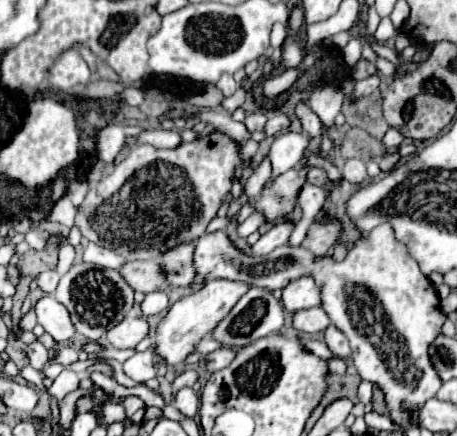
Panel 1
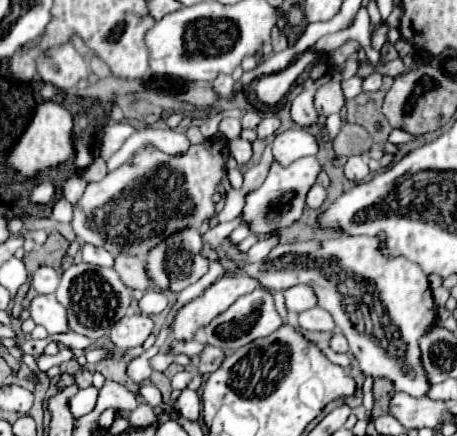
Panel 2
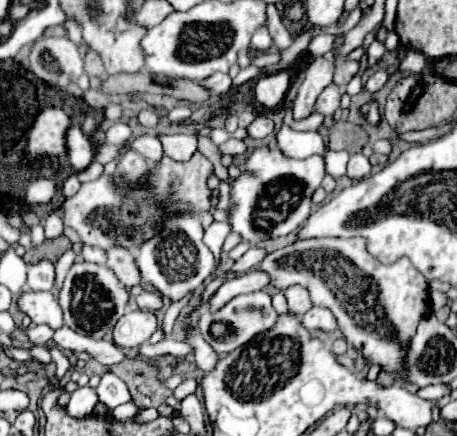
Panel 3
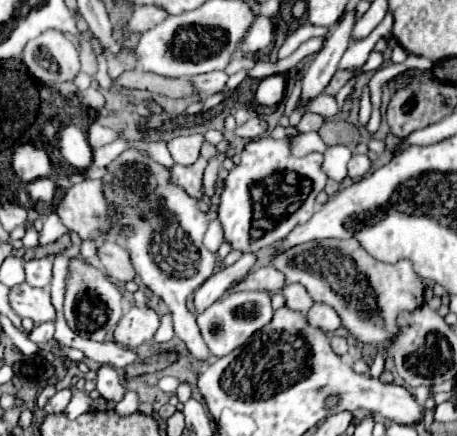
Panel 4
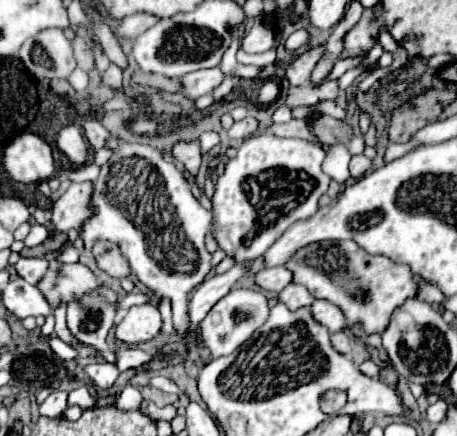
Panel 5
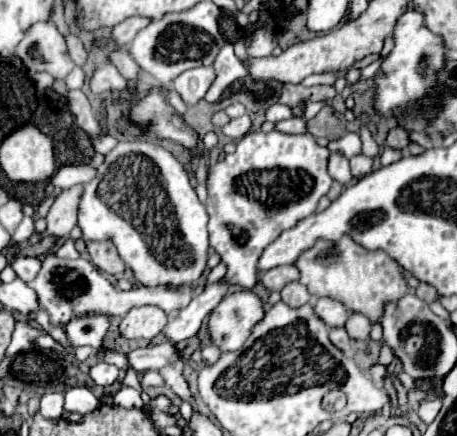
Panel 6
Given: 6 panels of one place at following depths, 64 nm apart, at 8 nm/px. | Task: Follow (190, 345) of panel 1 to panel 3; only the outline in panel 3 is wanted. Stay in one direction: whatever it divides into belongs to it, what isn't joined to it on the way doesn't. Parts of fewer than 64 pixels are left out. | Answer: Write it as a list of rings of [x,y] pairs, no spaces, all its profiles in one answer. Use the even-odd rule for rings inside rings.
[[[254,268],[254,270],[250,270],[250,272],[242,274],[242,276],[236,276],[236,278],[226,280],[226,282],[218,288],[216,296],[212,296],[210,308],[212,308],[212,310],[222,308],[228,300],[232,300],[232,298],[238,296],[238,294],[256,292],[256,290],[262,290],[262,288],[266,288],[266,286],[270,286],[270,284],[272,284],[270,274]]]

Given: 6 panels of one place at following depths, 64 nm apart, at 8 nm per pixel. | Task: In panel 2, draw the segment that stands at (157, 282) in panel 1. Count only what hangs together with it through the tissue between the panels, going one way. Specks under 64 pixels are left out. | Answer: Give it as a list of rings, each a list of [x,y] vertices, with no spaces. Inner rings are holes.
[[[118,254],[114,258],[114,270],[120,274],[120,280],[128,288],[138,288],[138,290],[150,288],[148,274],[144,272],[144,260],[140,256],[124,256],[124,254]]]

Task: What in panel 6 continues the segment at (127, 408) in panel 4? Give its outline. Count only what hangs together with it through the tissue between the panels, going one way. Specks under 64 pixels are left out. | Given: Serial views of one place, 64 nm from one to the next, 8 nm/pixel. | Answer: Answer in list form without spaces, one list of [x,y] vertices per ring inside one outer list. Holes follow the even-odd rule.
[[[122,386],[120,392],[116,392],[114,402],[116,402],[118,406],[126,406],[126,408],[132,408],[132,406],[142,408],[142,406],[144,406],[144,402],[142,402],[142,398],[140,398],[140,392],[134,390],[134,388],[128,388],[128,386]]]

